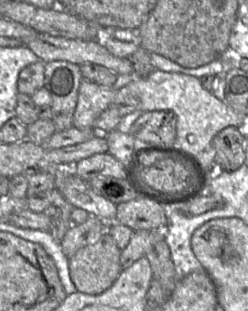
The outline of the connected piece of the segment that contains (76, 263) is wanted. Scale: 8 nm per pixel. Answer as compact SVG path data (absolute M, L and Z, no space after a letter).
M107 230L93 244L69 258L70 277L77 291L90 295L103 293L122 271L121 250Z

